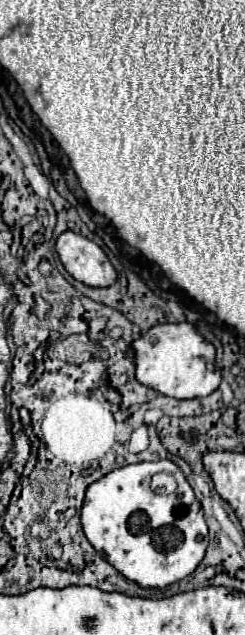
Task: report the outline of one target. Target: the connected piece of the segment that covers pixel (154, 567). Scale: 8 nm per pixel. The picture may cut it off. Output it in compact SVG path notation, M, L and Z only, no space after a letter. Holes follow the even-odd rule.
M152 461L152 463L134 463L124 465L120 469L114 469L106 473L102 479L94 481L86 489L84 505L80 511L82 527L86 533L86 539L92 543L92 547L104 555L104 559L120 571L126 579L142 585L142 587L168 587L184 577L188 577L198 563L202 561L206 547L208 547L208 527L204 521L204 513L200 507L200 501L194 497L192 487L188 485L182 471L172 461ZM154 473L170 473L178 487L170 495L158 495L150 489L150 481Z

